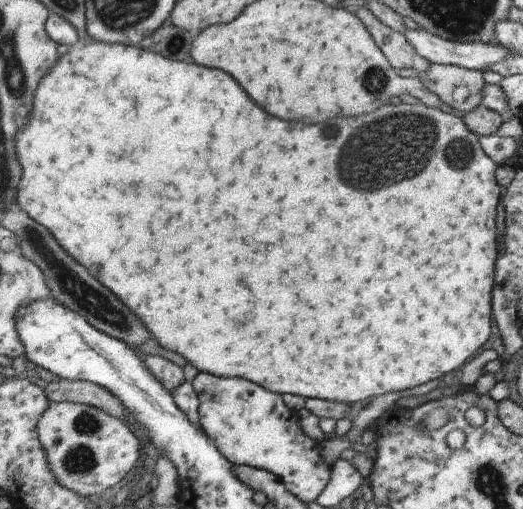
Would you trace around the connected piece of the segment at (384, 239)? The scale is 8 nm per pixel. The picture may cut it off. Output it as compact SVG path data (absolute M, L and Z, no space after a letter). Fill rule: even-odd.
M99 41L94 43L82 42L81 45L74 47L67 55L62 56L58 65L52 68L52 72L44 78L42 83L43 87L39 87L39 95L35 99L35 119L31 121L31 127L23 129L23 135L19 135L19 159L23 159L23 163L27 163L27 177L24 175L23 185L20 186L20 191L21 187L23 187L23 191L21 191L21 197L18 197L23 209L28 211L33 219L51 229L59 239L60 244L77 261L85 265L91 273L94 273L115 295L119 295L137 315L141 311L143 323L149 327L149 331L162 347L180 353L199 372L207 372L226 378L245 377L245 379L251 379L251 381L255 381L271 391L277 391L277 393L291 393L291 395L295 393L295 395L305 395L305 397L315 397L315 399L317 397L319 399L333 399L335 402L343 401L350 404L375 399L375 397L387 395L389 391L391 393L405 391L405 389L411 389L415 385L428 384L433 379L443 378L445 375L457 371L459 367L463 368L473 355L479 353L481 347L483 347L483 351L487 351L487 343L491 343L491 339L495 339L493 289L495 289L497 259L499 259L499 227L503 227L503 198L504 195L507 195L507 190L503 187L503 183L499 183L499 171L503 171L503 167L499 167L495 161L487 157L483 151L481 136L470 128L464 118L422 103L410 105L401 102L397 105L391 103L391 105L387 105L371 115L351 117L351 119L333 119L331 123L325 123L323 127L321 125L305 125L305 123L299 123L299 125L287 123L287 121L269 117L259 105L255 105L255 101L237 83L237 79L225 71L207 69L207 67L201 67L195 63L173 61L173 59L167 59L159 53L143 51L135 46L108 44ZM337 153L343 153L341 171L343 171L345 179L341 179L341 173L339 173Z

